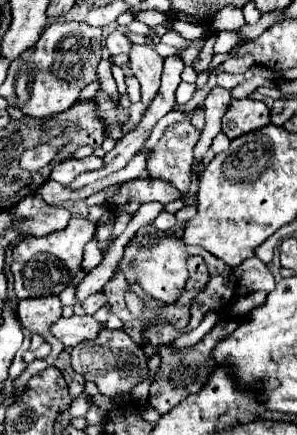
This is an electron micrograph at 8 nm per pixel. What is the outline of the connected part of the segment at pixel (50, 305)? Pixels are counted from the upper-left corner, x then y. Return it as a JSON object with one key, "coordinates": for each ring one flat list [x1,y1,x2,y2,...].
{"coordinates":[[42,296,36,300,20,300,18,302,18,320,28,330,40,332,46,342,52,346,50,362,58,358,58,354,64,350,64,344,60,344,52,334,50,326,62,316,62,302,58,296]]}

